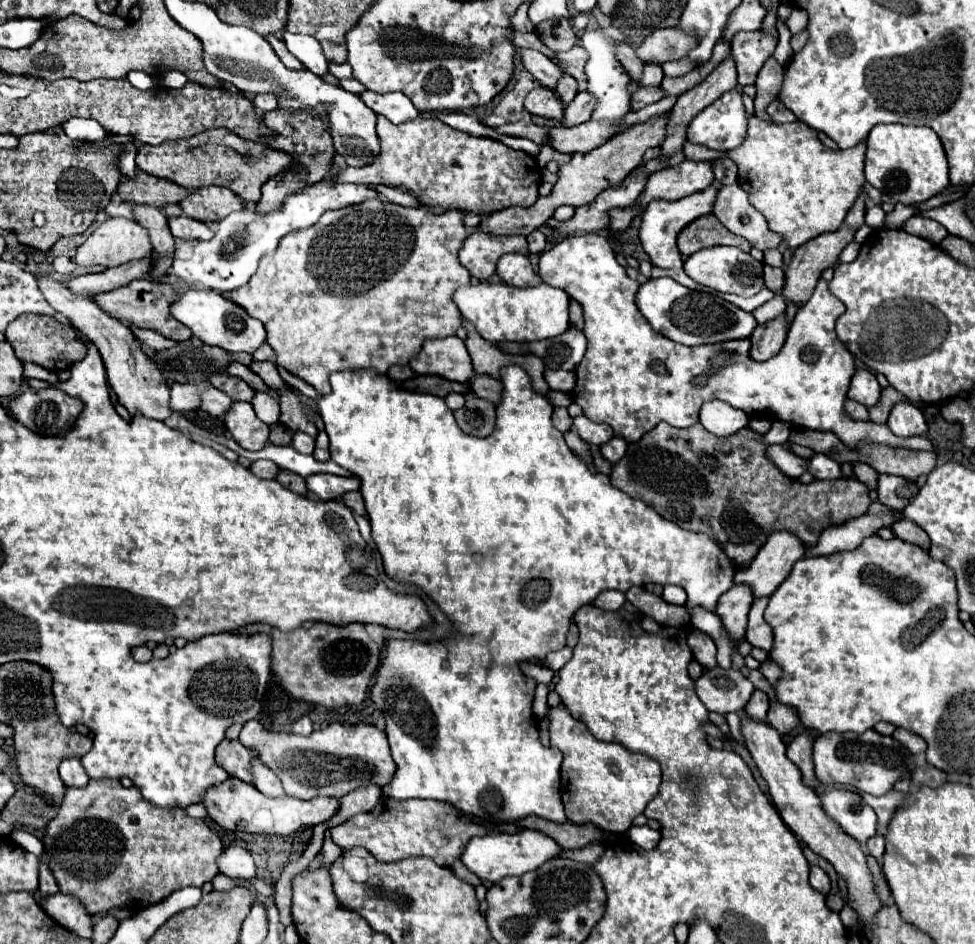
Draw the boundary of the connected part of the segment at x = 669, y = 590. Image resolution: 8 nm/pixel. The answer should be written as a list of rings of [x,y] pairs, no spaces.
[[[664,586],[662,598],[668,604],[674,604],[674,606],[684,606],[686,604],[686,594],[684,594],[684,590],[680,590],[680,586]]]

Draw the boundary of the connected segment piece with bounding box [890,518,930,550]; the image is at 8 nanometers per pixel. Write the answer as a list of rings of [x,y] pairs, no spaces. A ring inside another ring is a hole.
[[[900,518],[896,524],[890,526],[890,530],[892,530],[892,534],[894,534],[896,538],[900,538],[900,540],[904,540],[904,542],[916,544],[916,546],[920,546],[920,548],[924,548],[924,550],[928,550],[928,546],[930,546],[928,534],[926,534],[920,526],[916,526],[914,522],[908,522],[906,518]]]

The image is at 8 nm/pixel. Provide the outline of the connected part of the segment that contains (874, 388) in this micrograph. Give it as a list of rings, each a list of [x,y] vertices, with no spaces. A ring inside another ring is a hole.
[[[858,368],[856,374],[852,376],[848,398],[856,400],[864,406],[872,406],[872,402],[876,402],[878,396],[880,396],[880,384],[878,384],[876,376],[866,368]]]

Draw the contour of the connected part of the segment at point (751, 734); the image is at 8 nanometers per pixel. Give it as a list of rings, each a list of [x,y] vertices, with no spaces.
[[[742,716],[742,734],[746,738],[746,746],[756,762],[762,778],[768,782],[770,796],[772,796],[782,820],[802,842],[806,842],[816,854],[826,858],[836,868],[836,872],[846,880],[848,898],[852,902],[850,906],[858,912],[858,922],[860,922],[858,928],[868,926],[868,922],[872,922],[872,918],[876,916],[876,910],[880,910],[882,902],[878,900],[878,896],[874,892],[872,874],[866,868],[866,852],[854,838],[848,838],[848,834],[844,834],[842,830],[836,830],[834,822],[828,822],[824,810],[820,810],[820,798],[816,796],[816,792],[810,786],[806,786],[802,782],[800,770],[788,760],[786,746],[782,742],[778,730],[774,730],[768,724],[760,726],[758,722],[748,722],[748,716]]]

